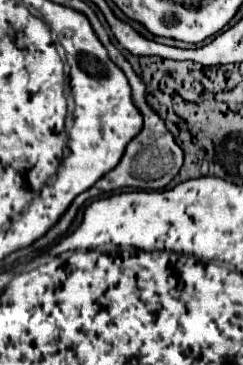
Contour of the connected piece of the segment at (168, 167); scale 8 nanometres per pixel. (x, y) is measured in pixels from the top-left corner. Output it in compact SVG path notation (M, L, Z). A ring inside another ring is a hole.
M120 58L118 62L120 62L120 68L124 70L124 74L128 76L128 82L132 86L132 94L134 94L132 98L136 98L136 106L140 106L140 112L144 114L144 130L126 146L126 152L124 152L124 158L120 160L120 166L116 166L116 170L108 172L100 182L96 182L96 186L102 192L112 192L112 190L120 190L120 188L162 190L180 172L180 168L184 164L184 152L176 144L172 132L166 128L166 122L160 118L160 114L146 102L146 84L142 82L142 78L132 70L132 66L126 58Z

